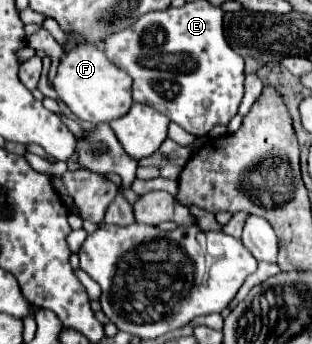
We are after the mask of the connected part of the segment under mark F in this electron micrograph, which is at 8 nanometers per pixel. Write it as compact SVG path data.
M77 43L69 51L63 53L57 75L53 79L53 89L57 91L59 99L73 111L75 117L87 123L109 123L129 111L133 105L131 99L131 79L115 67L105 51L93 43Z

